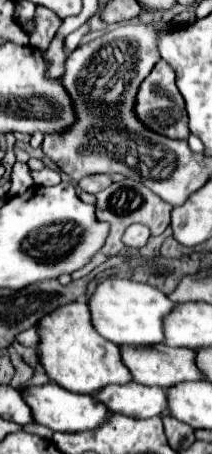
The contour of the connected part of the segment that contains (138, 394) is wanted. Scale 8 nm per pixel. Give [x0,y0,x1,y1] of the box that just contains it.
[97,381,169,419]

